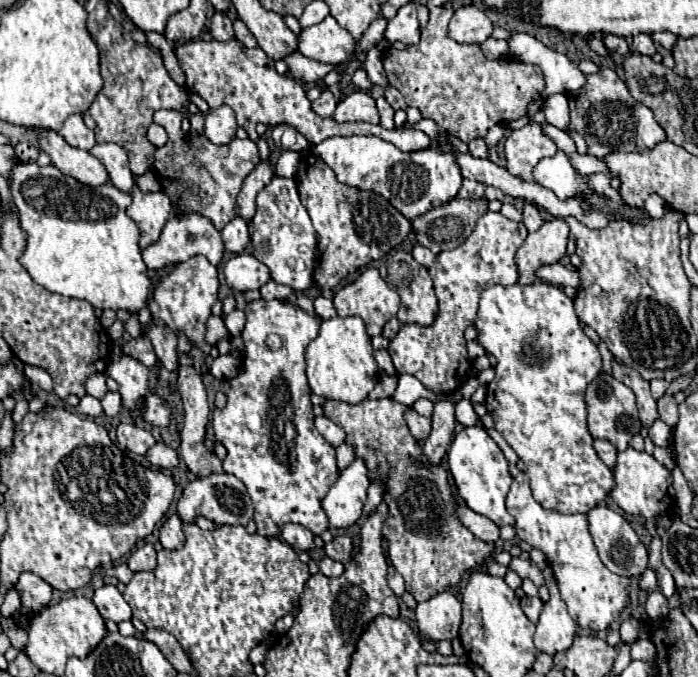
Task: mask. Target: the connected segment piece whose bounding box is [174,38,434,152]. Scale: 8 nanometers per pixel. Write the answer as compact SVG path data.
M236 38L226 40L226 42L192 40L188 44L174 48L174 52L176 52L178 64L186 76L186 88L190 92L198 94L200 98L204 98L210 108L228 104L236 112L238 126L242 126L252 140L258 138L256 124L264 122L268 126L276 126L276 124L294 126L314 146L332 136L354 136L354 134L378 136L386 142L392 142L402 152L424 150L426 146L434 144L432 138L428 138L424 132L414 130L414 128L386 130L378 124L366 124L366 122L338 124L338 122L334 122L334 118L318 116L312 110L312 104L306 98L306 90L300 82L296 82L292 76L280 76L274 70L274 60L270 60L262 48L246 48Z

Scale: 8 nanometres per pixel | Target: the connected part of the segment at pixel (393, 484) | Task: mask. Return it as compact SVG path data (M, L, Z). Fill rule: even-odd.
M366 398L360 404L326 400L324 416L346 432L346 444L362 458L370 470L370 480L382 480L388 518L382 526L382 536L388 542L388 560L404 578L406 590L416 602L428 600L434 594L458 586L468 570L480 568L494 552L496 544L478 540L458 518L456 500L448 482L448 472L438 464L432 466L422 454L420 444L410 434L404 412L408 406L392 398Z

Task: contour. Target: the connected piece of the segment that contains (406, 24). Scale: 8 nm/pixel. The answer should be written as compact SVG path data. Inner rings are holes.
M410 2L398 10L398 14L388 20L388 28L384 34L390 42L400 40L402 44L418 44L420 42L420 24L416 18L416 4Z

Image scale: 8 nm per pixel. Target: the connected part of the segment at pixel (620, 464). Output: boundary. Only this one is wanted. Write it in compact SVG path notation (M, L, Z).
M626 448L624 452L618 452L614 480L616 480L616 488L610 492L610 496L626 514L644 516L646 520L650 520L650 518L658 518L668 510L672 472L664 464L660 464L652 454L638 452L634 448Z

